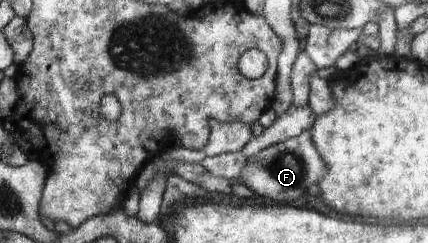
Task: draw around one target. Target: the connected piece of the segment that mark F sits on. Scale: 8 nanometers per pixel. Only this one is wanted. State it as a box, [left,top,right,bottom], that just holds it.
[239,131,328,203]

